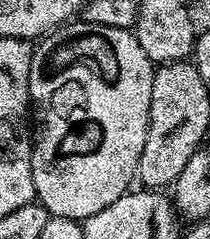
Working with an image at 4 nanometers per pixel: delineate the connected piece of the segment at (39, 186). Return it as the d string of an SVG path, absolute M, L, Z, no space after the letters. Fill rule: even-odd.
M72 20L38 39L29 68L30 105L33 107L34 121L35 118L39 121L39 131L36 129L33 134L31 163L33 164L33 184L35 185L37 201L40 206L46 208L50 217L86 220L89 216L109 208L109 204L113 204L113 200L117 200L122 194L128 193L132 189L131 181L133 183L136 181L139 173L139 161L141 160L141 148L145 148L145 140L147 139L155 71L156 67L149 60L149 56L145 56L145 48L141 48L141 44L137 44L131 30L105 28L105 24L89 24L82 20Z

